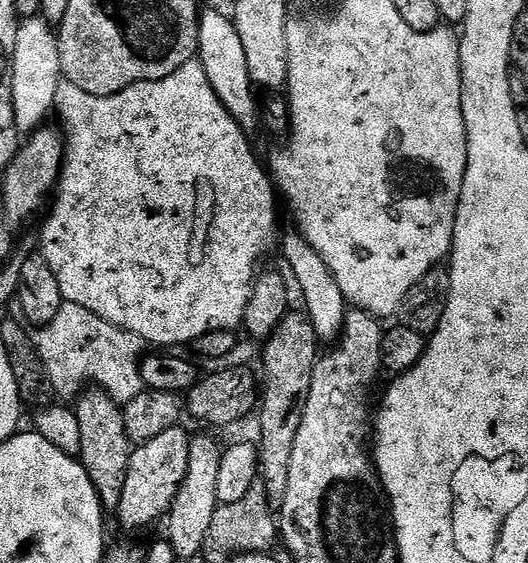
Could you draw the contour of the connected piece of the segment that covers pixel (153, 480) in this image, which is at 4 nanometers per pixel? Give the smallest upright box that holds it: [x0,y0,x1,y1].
[115,427,191,529]

